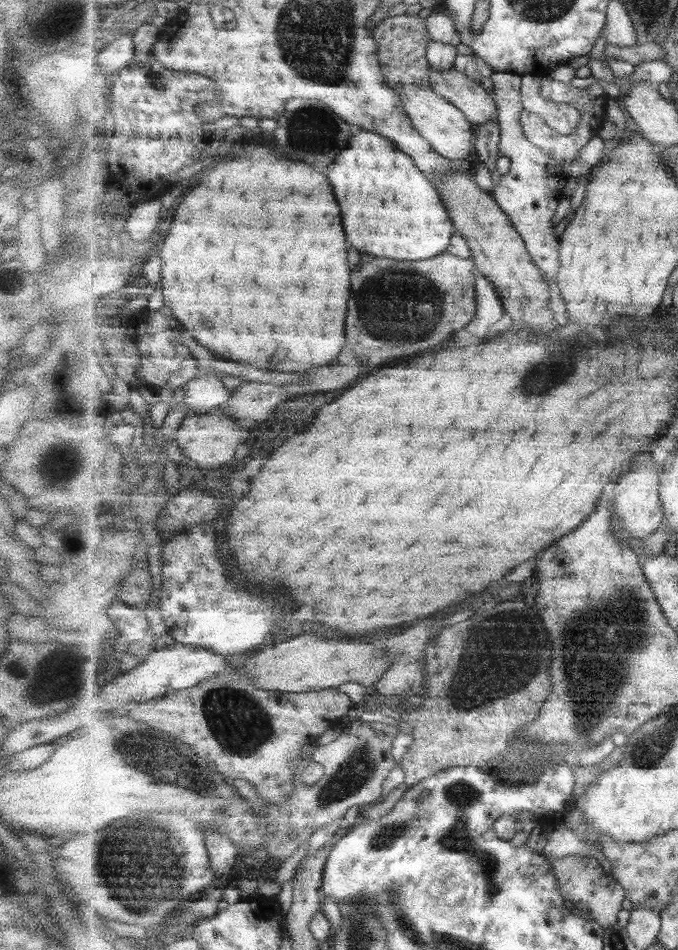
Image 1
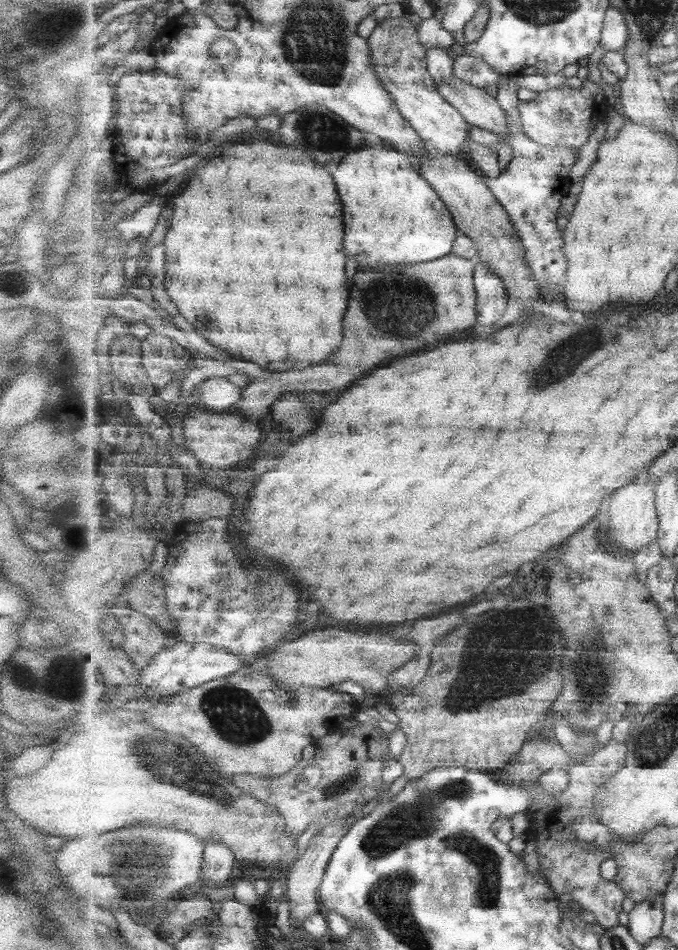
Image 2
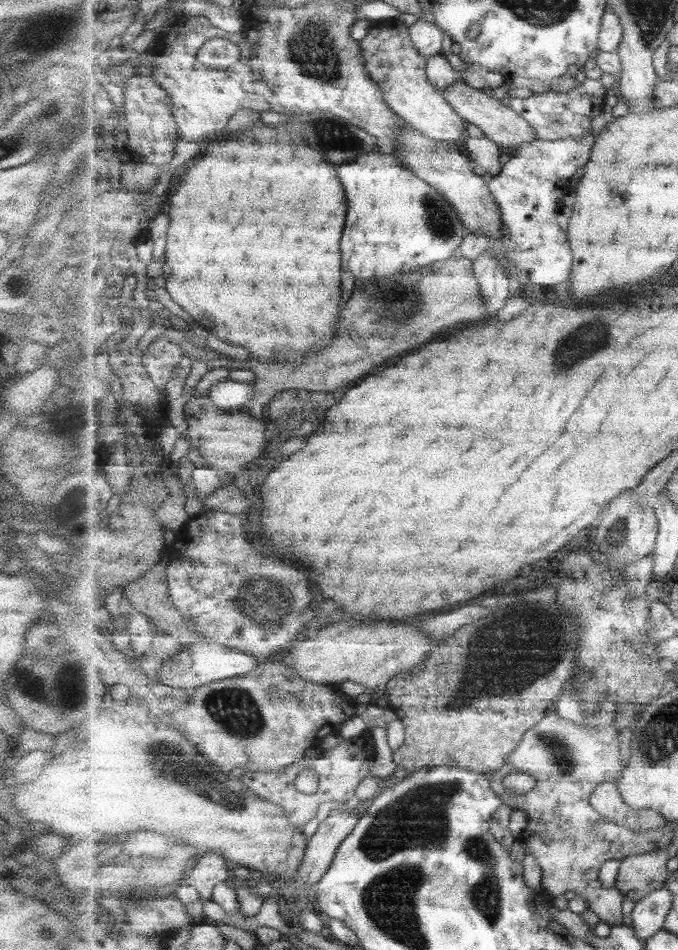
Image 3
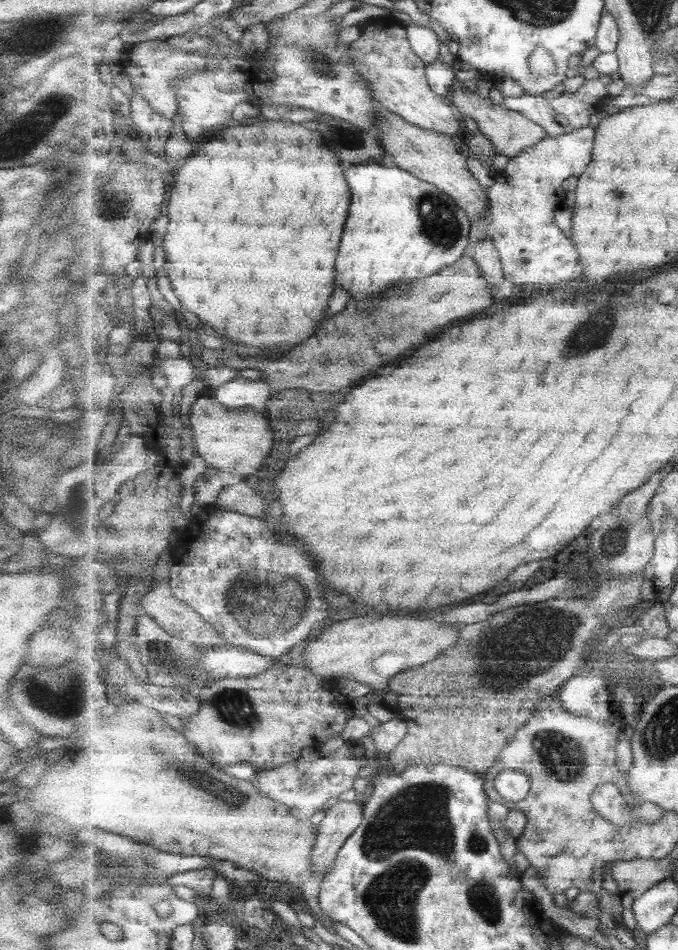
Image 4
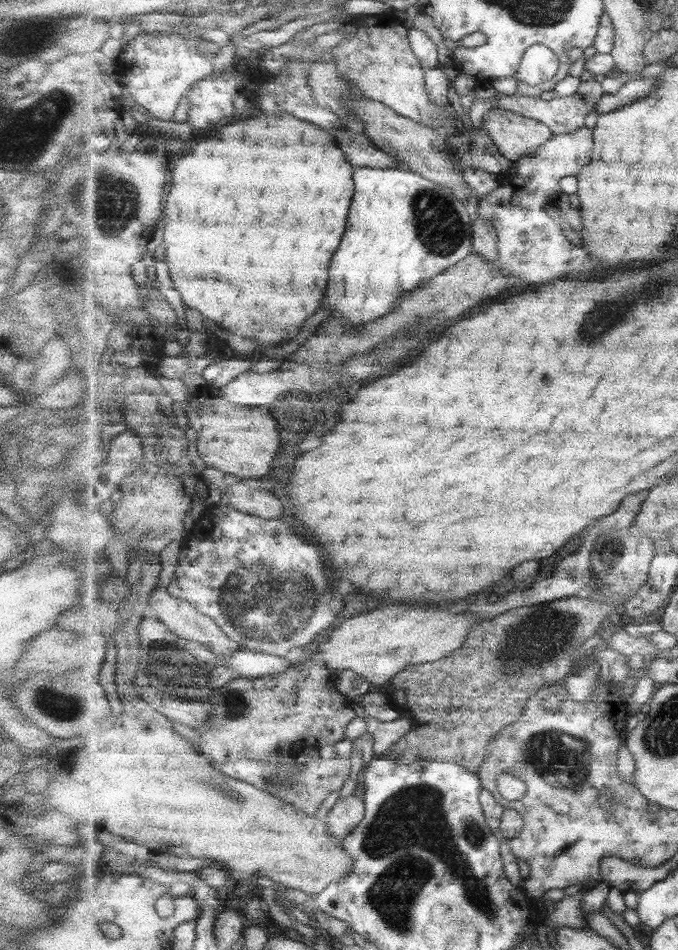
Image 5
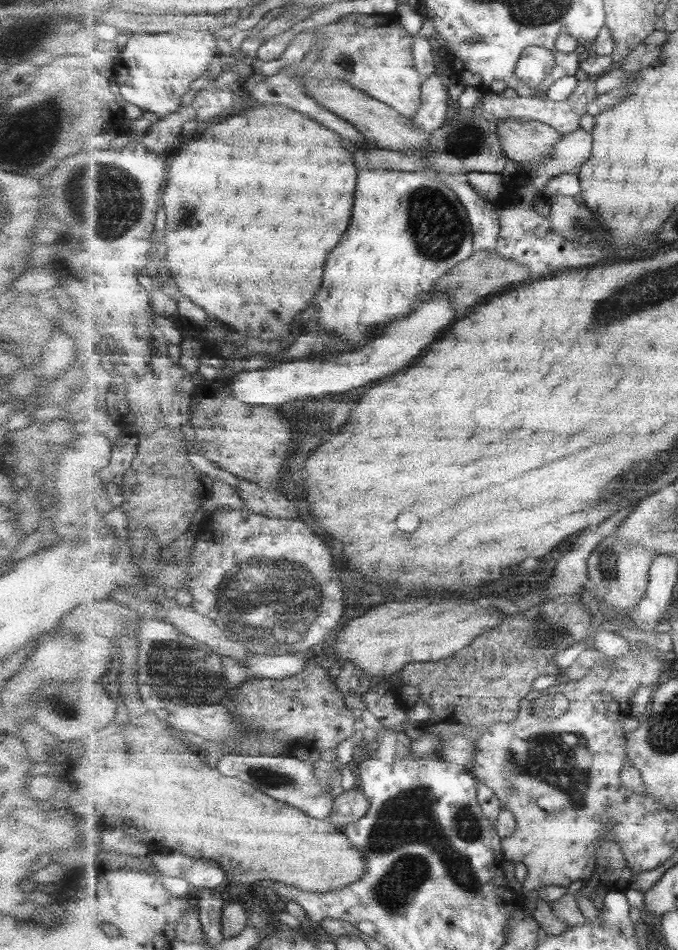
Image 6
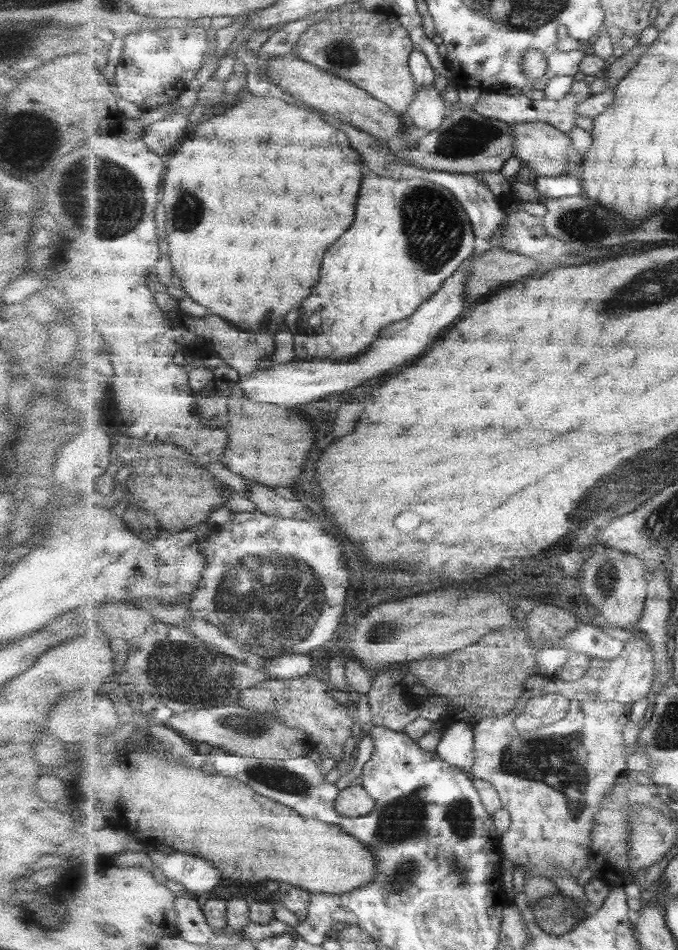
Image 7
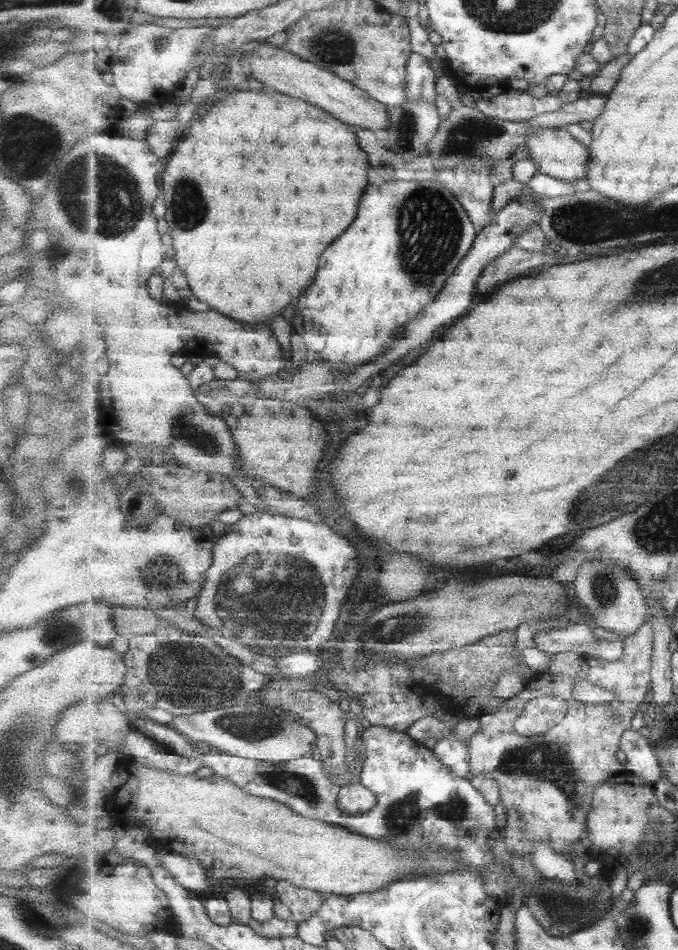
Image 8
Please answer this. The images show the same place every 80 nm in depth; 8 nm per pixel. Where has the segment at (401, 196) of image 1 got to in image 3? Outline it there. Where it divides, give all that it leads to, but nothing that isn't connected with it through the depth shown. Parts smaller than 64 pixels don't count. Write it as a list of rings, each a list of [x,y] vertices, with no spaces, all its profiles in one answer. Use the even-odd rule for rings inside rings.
[[[368,152],[352,162],[339,168],[339,178],[351,198],[342,269],[350,272],[355,284],[357,280],[377,282],[379,278],[413,274],[455,256],[470,230],[435,188],[405,168],[395,153]]]

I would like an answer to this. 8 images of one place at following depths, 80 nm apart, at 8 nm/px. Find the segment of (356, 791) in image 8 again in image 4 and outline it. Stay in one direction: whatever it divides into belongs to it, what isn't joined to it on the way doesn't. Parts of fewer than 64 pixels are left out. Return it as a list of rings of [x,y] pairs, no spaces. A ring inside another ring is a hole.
[[[360,799],[338,801],[327,810],[317,826],[318,837],[313,851],[315,871],[329,872],[341,847],[362,823],[363,810]]]

